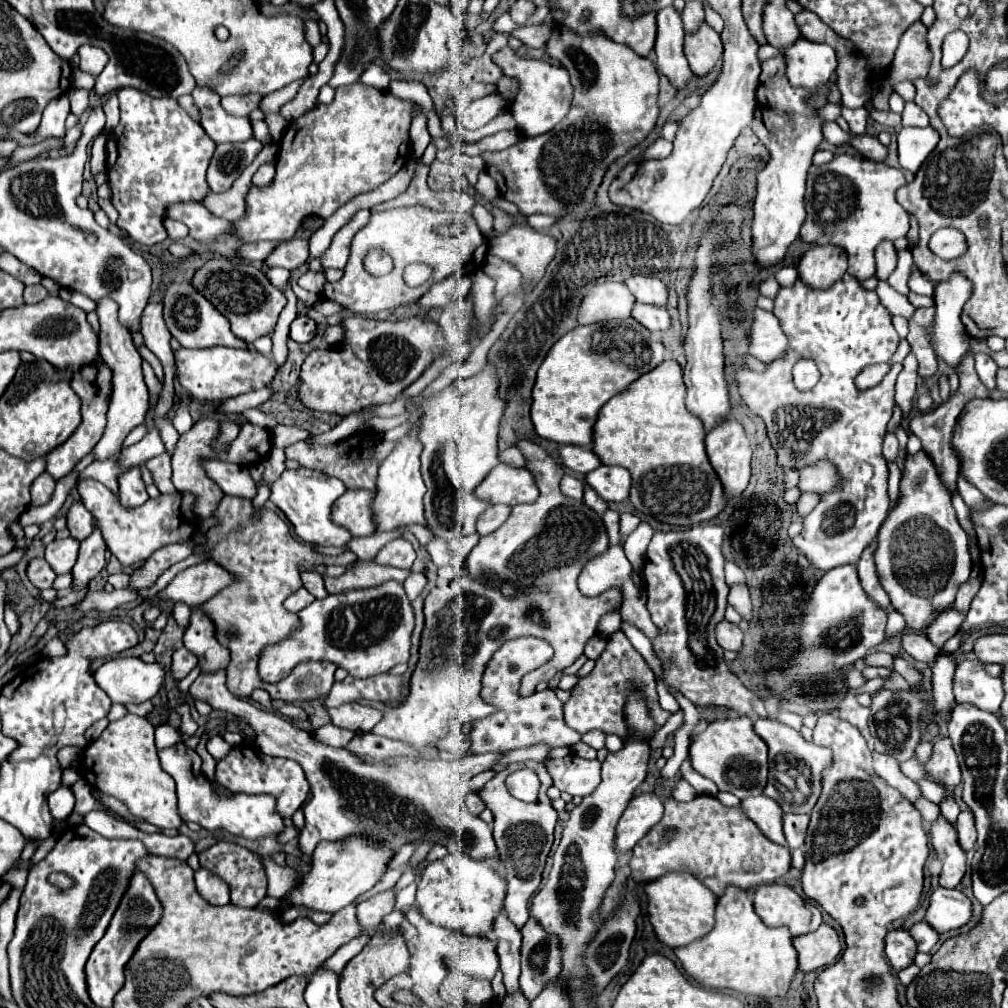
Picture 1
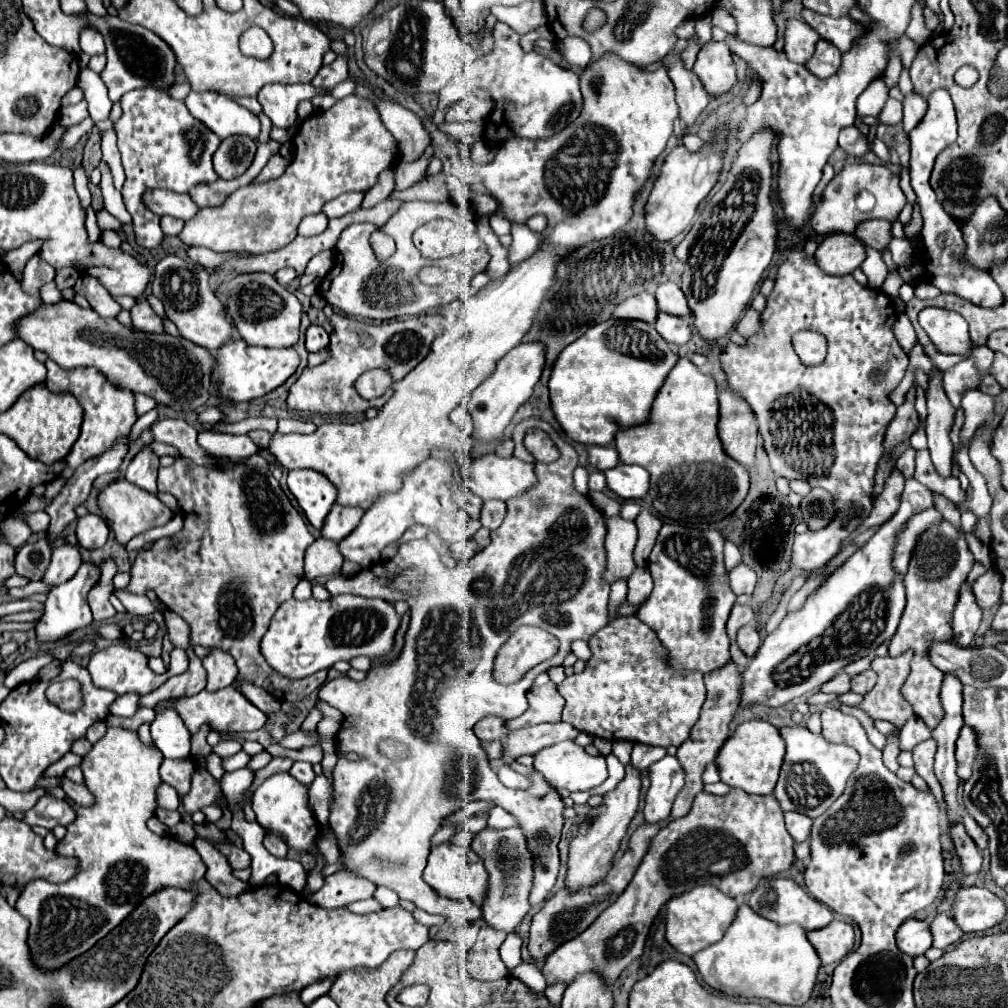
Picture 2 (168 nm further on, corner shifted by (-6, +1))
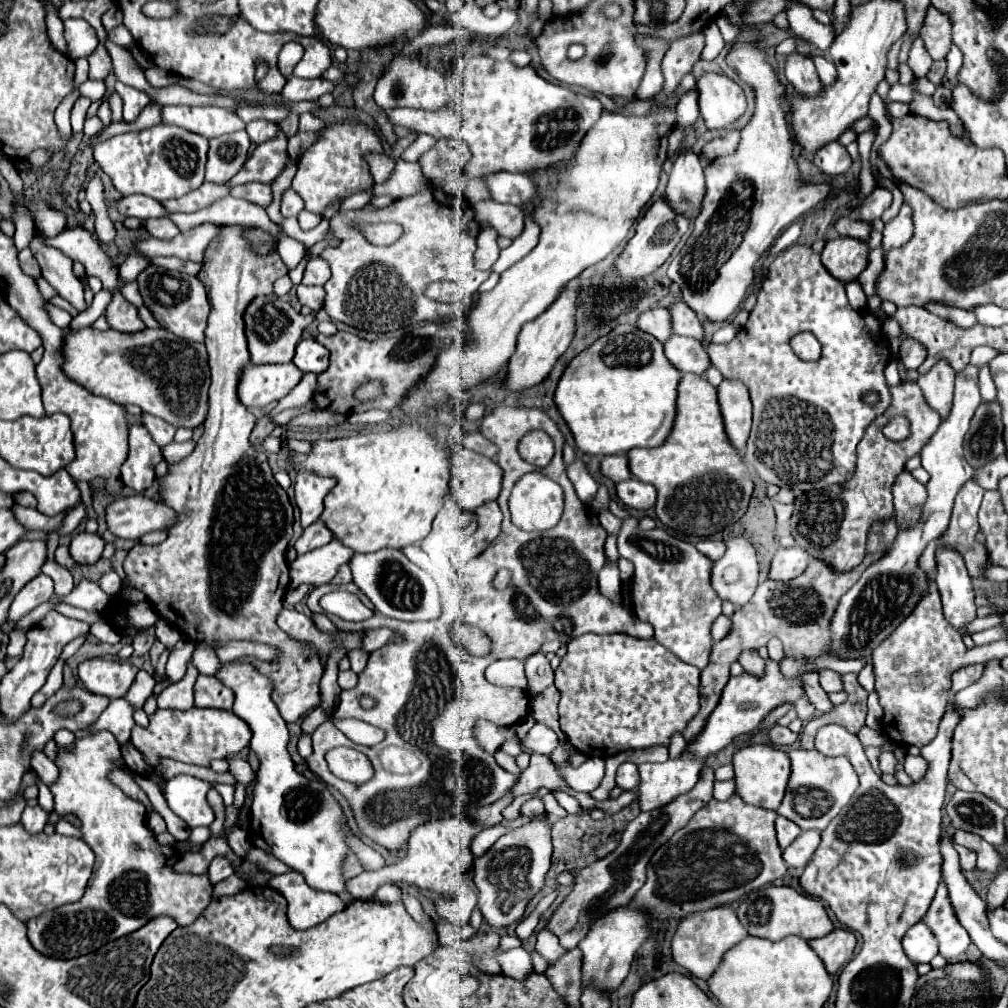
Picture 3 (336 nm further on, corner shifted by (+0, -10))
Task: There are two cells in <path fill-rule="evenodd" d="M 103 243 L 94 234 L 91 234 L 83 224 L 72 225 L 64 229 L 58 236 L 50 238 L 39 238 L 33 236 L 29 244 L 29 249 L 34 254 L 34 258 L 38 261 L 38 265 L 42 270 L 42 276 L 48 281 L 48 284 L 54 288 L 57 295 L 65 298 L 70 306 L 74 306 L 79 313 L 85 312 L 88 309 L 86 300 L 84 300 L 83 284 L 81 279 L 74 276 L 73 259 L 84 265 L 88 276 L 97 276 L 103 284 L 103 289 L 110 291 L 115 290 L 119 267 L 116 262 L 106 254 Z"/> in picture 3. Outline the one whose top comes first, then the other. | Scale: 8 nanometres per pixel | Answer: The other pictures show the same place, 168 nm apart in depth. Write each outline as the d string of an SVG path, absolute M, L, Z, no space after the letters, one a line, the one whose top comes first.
M83 224L72 225L72 228L64 229L56 237L43 238L43 244L57 248L68 258L83 264L85 274L97 276L103 284L103 289L115 290L119 267L106 254L100 239L91 234Z
M35 235L32 237L29 249L38 261L42 276L58 293L57 295L65 298L79 313L87 311L83 284L72 272L73 259L68 258L57 248L45 246L43 239Z

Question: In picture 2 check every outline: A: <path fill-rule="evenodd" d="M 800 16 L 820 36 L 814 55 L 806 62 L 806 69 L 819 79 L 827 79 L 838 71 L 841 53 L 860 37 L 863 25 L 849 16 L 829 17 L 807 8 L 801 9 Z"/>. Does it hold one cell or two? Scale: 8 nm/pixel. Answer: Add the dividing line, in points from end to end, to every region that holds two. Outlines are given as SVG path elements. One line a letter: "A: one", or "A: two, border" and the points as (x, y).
A: two, border (820, 38), (828, 40), (841, 52)

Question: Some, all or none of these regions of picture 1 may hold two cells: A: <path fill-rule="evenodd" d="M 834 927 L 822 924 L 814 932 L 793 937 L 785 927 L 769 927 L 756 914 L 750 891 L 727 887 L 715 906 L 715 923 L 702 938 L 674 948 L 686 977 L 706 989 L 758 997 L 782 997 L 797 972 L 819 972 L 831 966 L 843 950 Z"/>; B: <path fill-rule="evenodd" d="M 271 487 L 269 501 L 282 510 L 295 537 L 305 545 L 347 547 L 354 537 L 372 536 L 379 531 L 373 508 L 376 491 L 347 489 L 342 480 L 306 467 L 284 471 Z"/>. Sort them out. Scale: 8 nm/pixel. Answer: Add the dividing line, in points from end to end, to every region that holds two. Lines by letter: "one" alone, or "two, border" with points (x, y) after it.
A: two, border (793, 937), (792, 944), (796, 952), (796, 969), (798, 971)
B: two, border (347, 489), (333, 504), (330, 515), (355, 536)

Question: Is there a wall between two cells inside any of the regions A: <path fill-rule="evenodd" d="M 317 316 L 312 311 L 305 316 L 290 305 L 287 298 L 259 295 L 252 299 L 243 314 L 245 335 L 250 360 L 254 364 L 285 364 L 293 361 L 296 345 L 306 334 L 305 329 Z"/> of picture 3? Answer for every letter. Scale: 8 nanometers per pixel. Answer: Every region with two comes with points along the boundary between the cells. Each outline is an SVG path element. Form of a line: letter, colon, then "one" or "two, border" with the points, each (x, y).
A: one

